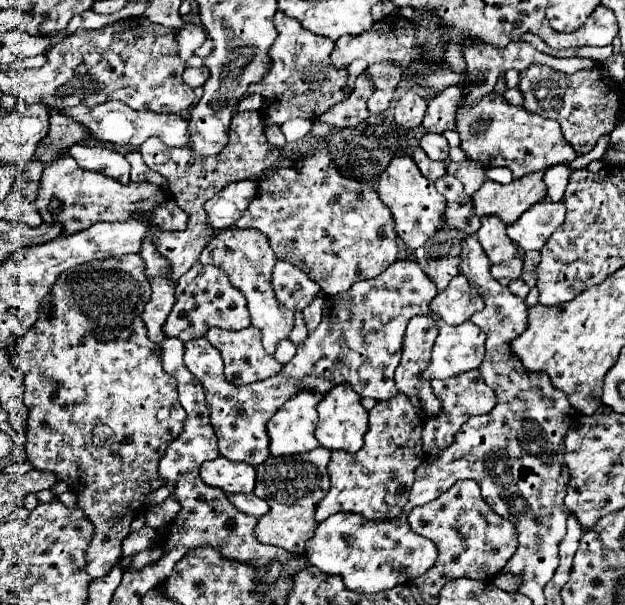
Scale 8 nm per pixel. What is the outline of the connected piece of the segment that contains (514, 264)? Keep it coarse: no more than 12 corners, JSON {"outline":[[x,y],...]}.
{"outline":[[523,259],[491,265],[495,279],[517,279],[523,271]]}

